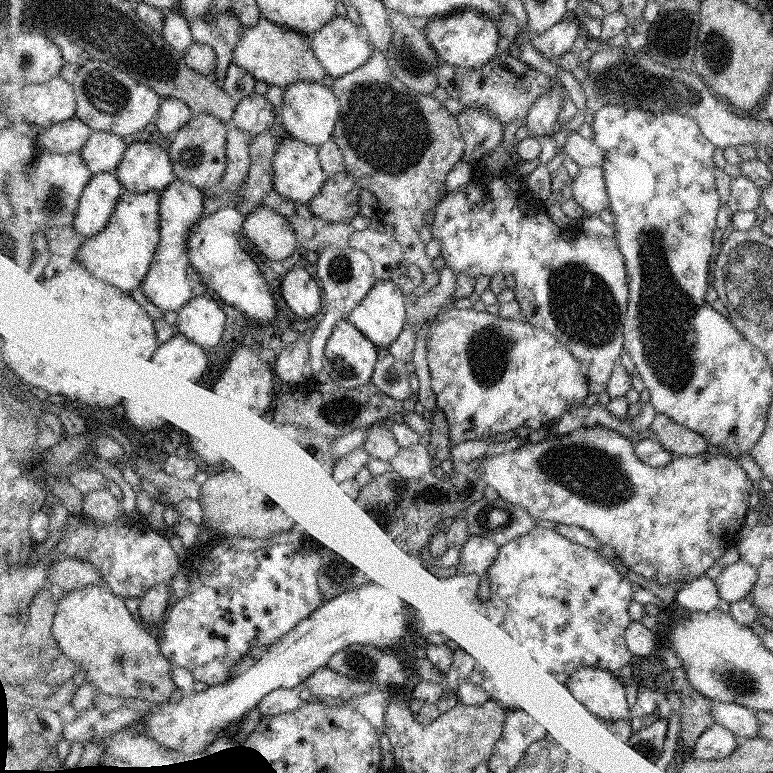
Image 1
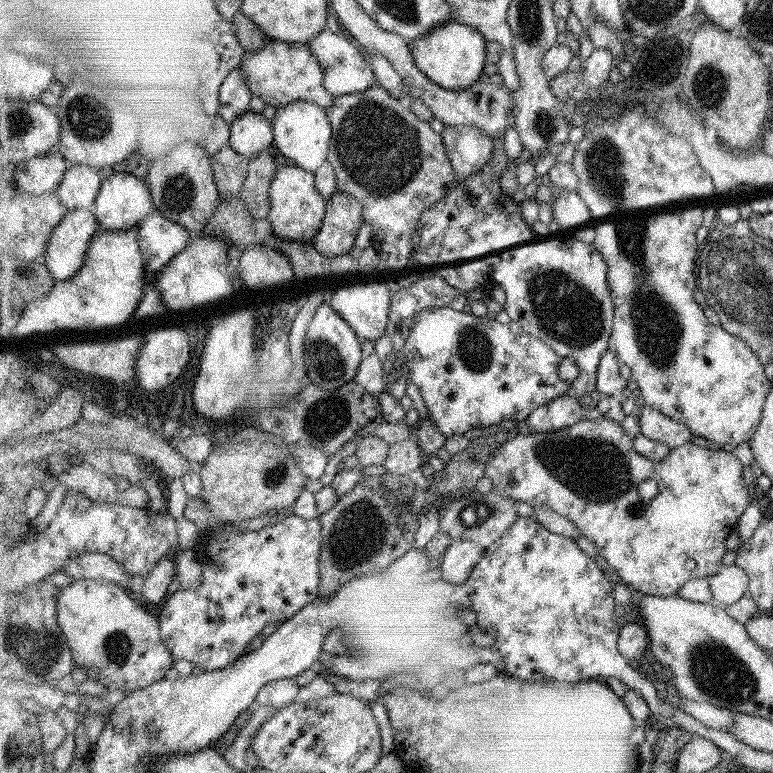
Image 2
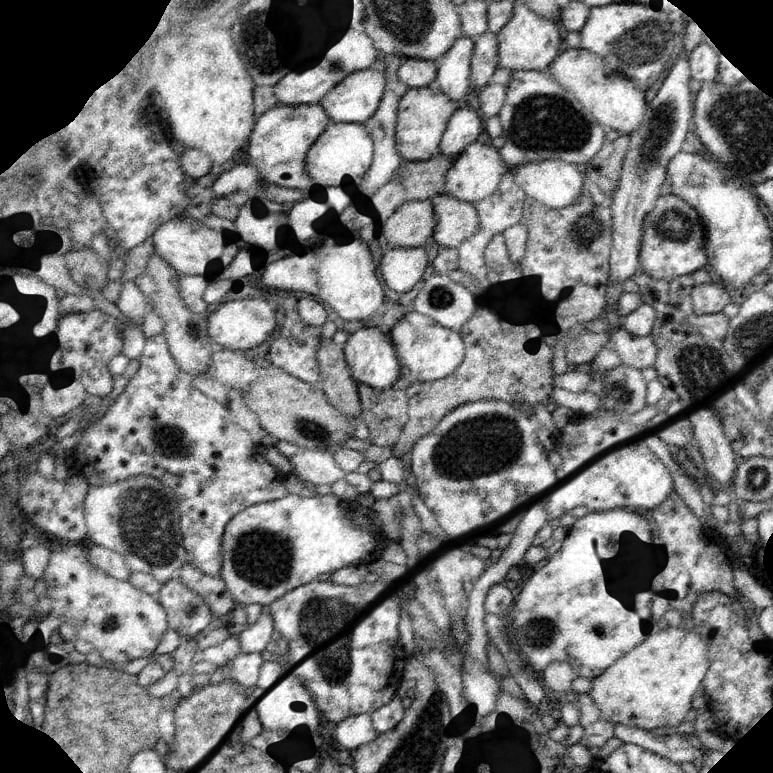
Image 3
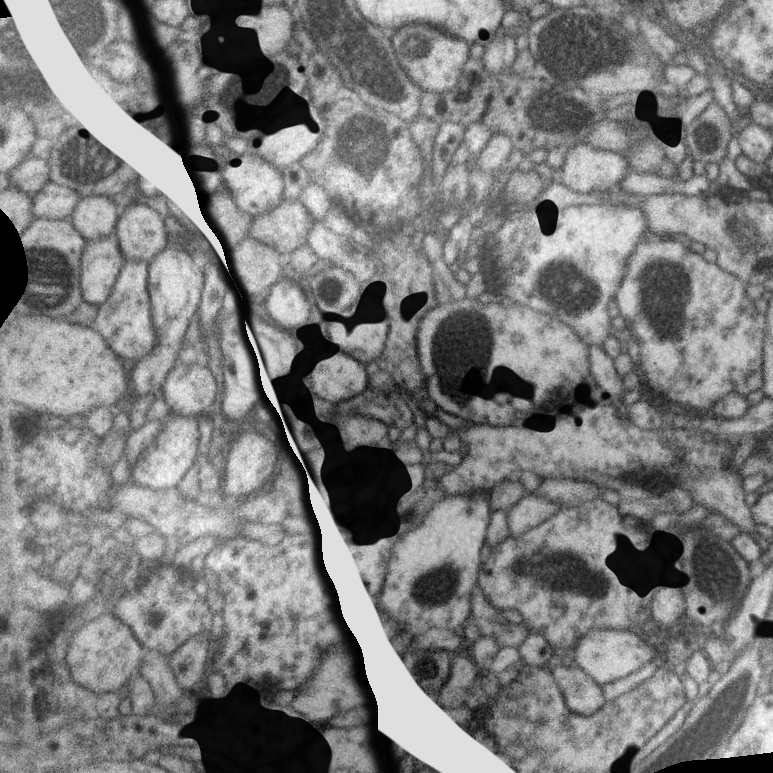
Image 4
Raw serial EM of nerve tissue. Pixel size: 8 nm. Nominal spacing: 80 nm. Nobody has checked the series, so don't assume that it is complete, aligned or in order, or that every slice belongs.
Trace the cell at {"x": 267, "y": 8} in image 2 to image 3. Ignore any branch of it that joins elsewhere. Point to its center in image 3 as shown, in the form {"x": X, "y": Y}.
{"x": 614, "y": 102}

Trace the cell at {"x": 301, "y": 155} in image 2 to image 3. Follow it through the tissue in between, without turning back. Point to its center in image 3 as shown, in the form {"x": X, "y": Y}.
{"x": 557, "y": 186}

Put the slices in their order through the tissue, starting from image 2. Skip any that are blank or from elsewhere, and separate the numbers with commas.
2, 1, 4, 3

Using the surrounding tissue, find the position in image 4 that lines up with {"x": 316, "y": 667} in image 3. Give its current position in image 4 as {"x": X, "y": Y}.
{"x": 587, "y": 601}

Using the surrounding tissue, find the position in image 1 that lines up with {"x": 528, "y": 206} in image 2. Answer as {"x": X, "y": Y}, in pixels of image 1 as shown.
{"x": 536, "y": 178}

